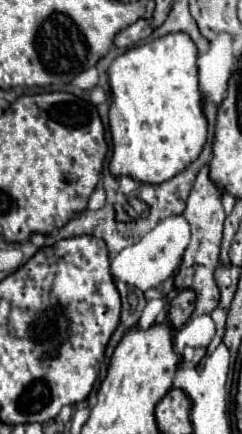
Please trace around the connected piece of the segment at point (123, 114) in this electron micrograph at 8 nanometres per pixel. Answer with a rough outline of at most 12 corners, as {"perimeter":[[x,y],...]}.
{"perimeter":[[197,48],[109,66],[113,176],[161,184],[201,154]]}

